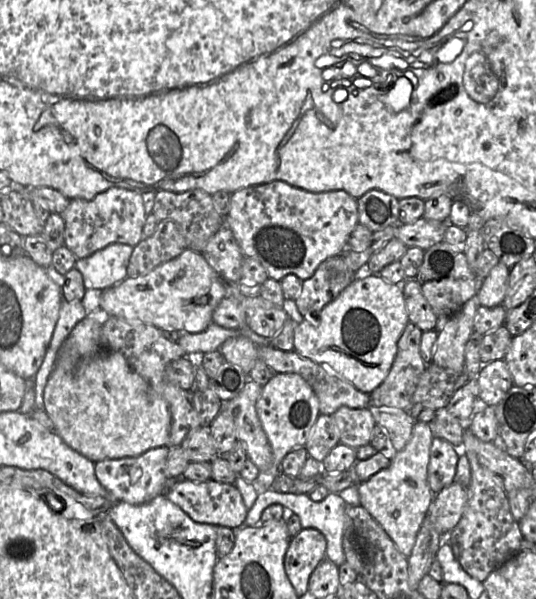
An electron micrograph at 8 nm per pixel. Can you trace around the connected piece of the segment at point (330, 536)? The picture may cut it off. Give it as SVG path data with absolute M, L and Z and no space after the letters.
M269 489L258 494L254 505L247 512L244 525L255 526L259 524L263 511L272 504L280 504L288 513L296 514L303 529L313 528L319 530L327 542L326 558L338 567L345 562L343 538L345 534L352 530L350 530L350 521L345 513L347 503L338 493L329 493L322 501L315 502L310 499L309 494L281 493Z

